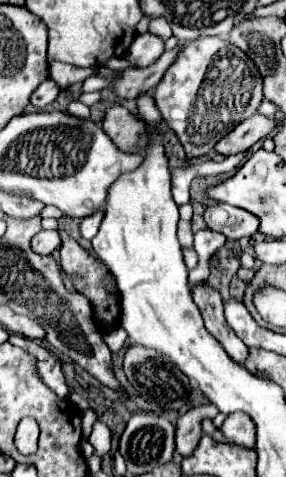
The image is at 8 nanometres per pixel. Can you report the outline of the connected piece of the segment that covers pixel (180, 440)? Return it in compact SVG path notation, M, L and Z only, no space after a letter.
M201 405L201 407L193 407L189 409L185 415L181 415L177 419L175 425L175 443L177 443L177 453L181 457L187 457L195 451L199 439L203 437L203 429L201 429L201 421L203 419L213 419L219 411L215 411L215 407L209 405Z

